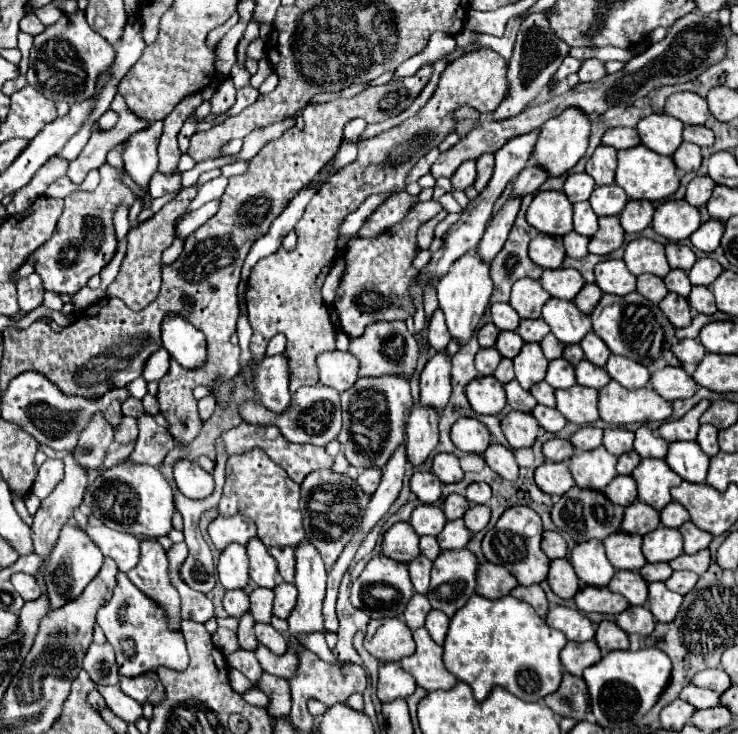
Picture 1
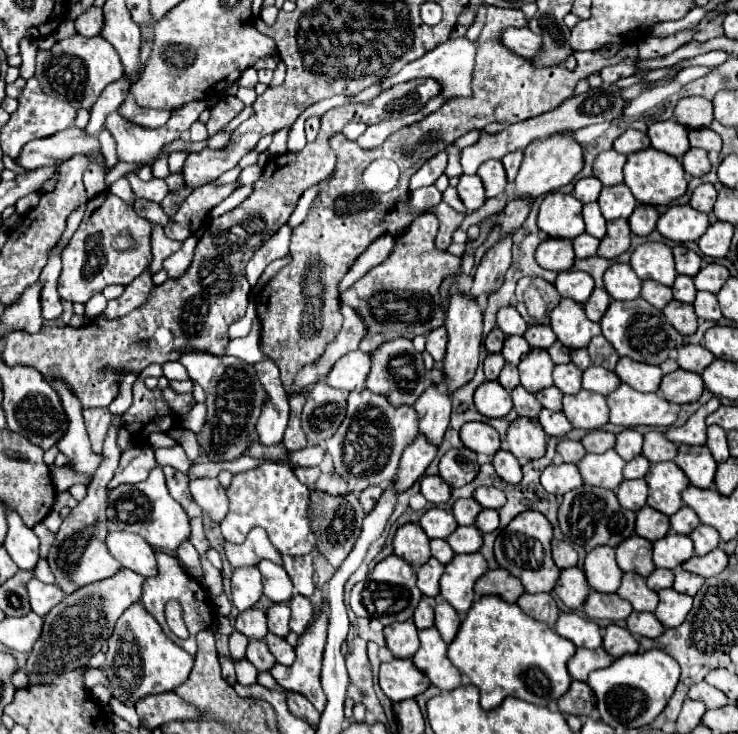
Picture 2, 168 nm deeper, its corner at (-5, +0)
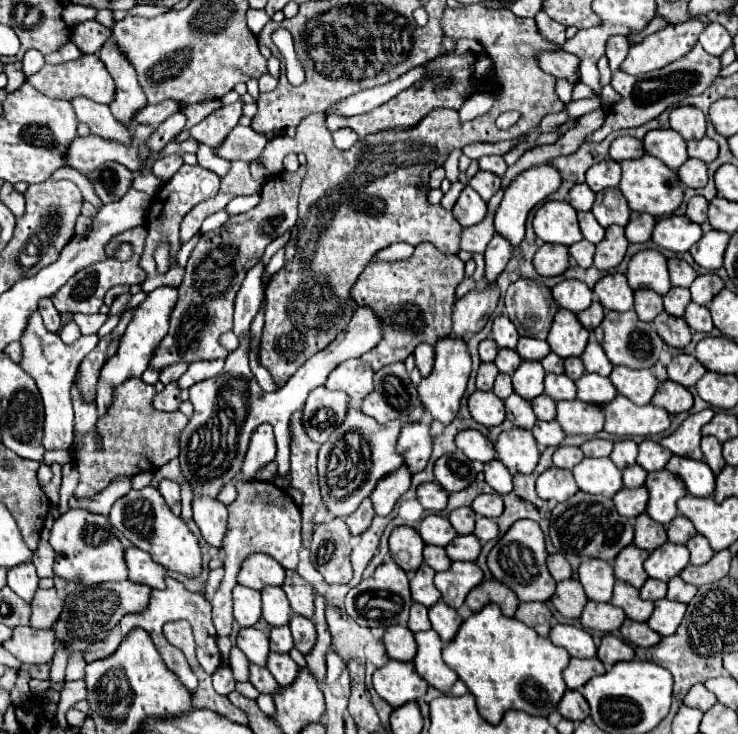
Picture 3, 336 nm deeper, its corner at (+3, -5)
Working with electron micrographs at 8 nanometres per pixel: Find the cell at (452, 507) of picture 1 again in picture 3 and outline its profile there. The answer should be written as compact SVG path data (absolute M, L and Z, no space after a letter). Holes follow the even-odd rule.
M459 507L451 511L449 521L459 535L469 535L475 529L475 511L471 507Z

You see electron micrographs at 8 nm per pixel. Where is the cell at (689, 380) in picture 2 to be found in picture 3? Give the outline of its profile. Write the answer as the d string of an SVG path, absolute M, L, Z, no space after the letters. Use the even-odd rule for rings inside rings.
M663 381L663 383L659 383L651 403L665 409L671 415L677 415L677 413L689 411L693 407L693 395L689 389L685 389L683 385L675 383L675 381Z

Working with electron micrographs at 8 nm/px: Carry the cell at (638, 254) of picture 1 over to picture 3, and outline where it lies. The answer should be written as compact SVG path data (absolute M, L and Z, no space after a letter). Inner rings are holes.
M645 249L645 251L635 253L629 261L627 281L631 289L647 287L659 295L665 295L671 289L669 273L667 273L667 259L655 249Z

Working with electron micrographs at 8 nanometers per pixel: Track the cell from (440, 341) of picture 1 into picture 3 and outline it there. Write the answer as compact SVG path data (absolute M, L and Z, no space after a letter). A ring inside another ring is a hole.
M421 343L421 345L417 345L413 355L415 355L415 365L417 365L421 377L427 377L431 373L431 369L433 369L433 359L435 359L433 347L427 345L427 343Z

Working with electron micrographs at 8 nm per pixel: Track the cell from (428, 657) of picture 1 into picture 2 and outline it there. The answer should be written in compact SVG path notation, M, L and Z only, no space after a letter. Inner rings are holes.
M437 628L419 630L419 640L421 648L413 656L415 668L425 672L431 684L443 692L461 686L461 672L447 658L447 644L441 640Z

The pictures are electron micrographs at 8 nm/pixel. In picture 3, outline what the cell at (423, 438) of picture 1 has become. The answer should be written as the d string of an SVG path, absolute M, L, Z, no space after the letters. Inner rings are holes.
M399 467L397 471L389 473L383 481L379 481L375 493L371 493L375 515L387 517L393 511L397 499L409 489L409 485L411 485L411 475L405 467Z

